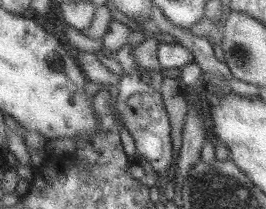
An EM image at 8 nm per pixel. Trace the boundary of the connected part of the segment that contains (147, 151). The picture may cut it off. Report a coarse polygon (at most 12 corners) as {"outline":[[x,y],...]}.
{"outline":[[131,29],[113,55],[122,71],[115,111],[136,153],[163,175],[174,162],[161,96],[141,82]]}

